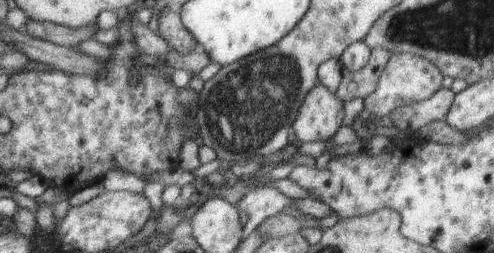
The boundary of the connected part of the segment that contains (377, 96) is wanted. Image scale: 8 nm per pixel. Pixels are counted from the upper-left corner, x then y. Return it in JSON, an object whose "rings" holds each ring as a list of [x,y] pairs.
{"rings":[[[409,53],[391,54],[376,89],[364,99],[365,108],[378,118],[382,118],[396,108],[426,101],[443,87],[442,79],[442,71],[429,59]]]}

